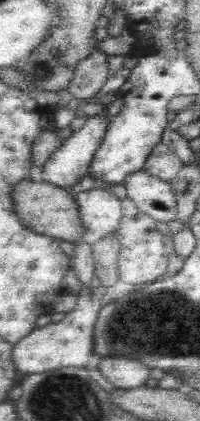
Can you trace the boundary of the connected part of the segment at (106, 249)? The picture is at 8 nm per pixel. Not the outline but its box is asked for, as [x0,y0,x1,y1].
[92,234,119,288]

